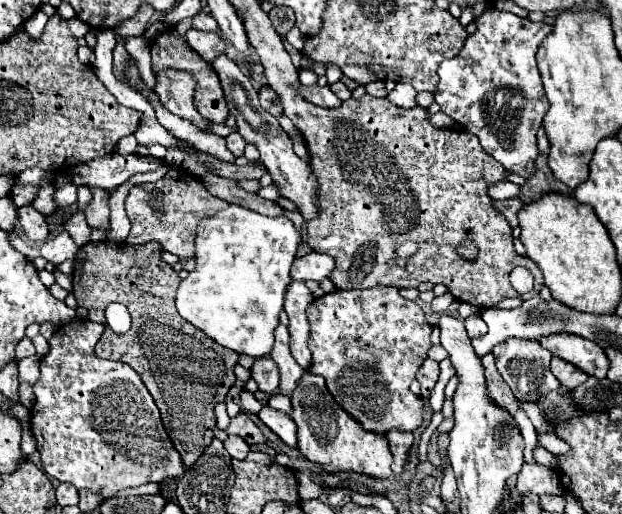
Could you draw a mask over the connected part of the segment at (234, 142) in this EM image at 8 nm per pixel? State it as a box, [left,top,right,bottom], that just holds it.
[227,133,245,157]

